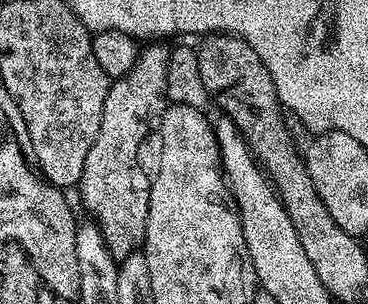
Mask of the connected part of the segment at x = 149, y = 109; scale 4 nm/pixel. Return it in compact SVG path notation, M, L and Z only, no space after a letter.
M166 43L143 44L131 69L111 84L104 99L104 115L96 143L92 143L88 159L84 159L84 171L76 186L83 207L100 227L104 243L116 259L135 252L146 239L151 178L138 166L138 152L142 149L142 140L153 125L155 128L159 124L162 115L170 50L171 46Z

